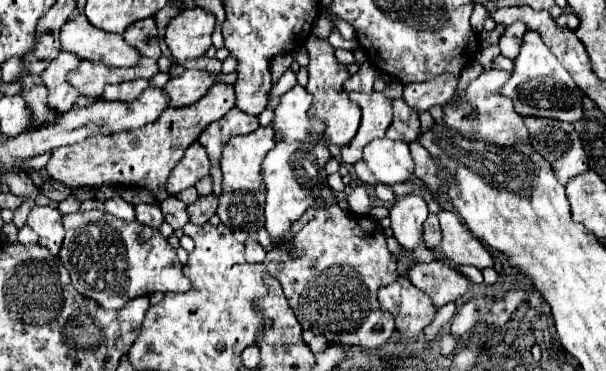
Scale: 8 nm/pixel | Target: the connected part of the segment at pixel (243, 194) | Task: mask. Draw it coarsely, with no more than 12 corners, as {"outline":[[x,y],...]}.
{"outline":[[269,127],[223,147],[223,225],[253,233],[265,225],[265,155]]}

